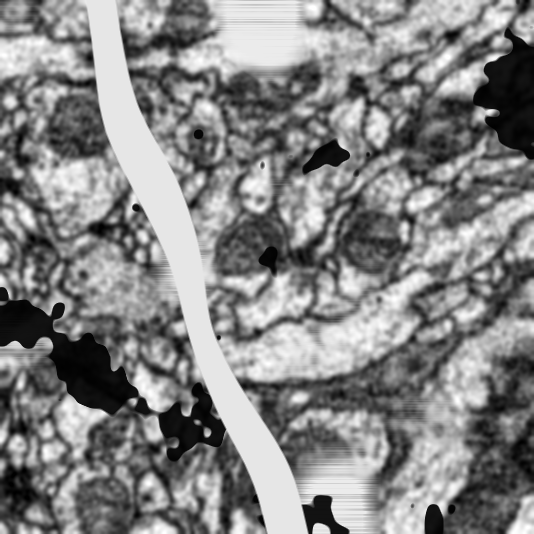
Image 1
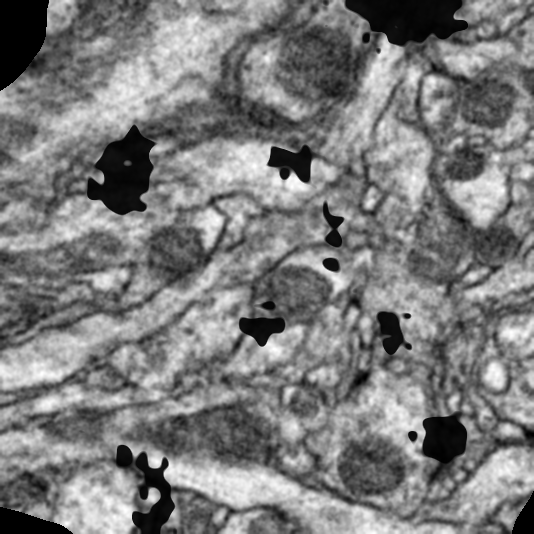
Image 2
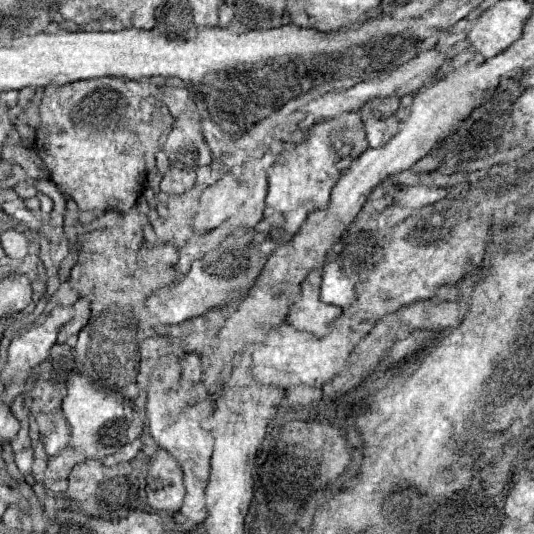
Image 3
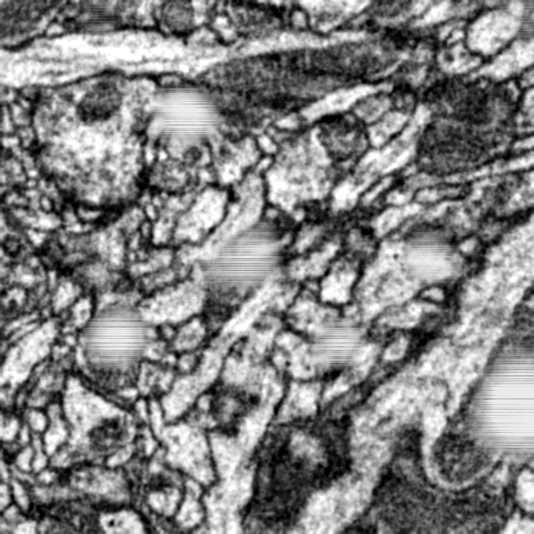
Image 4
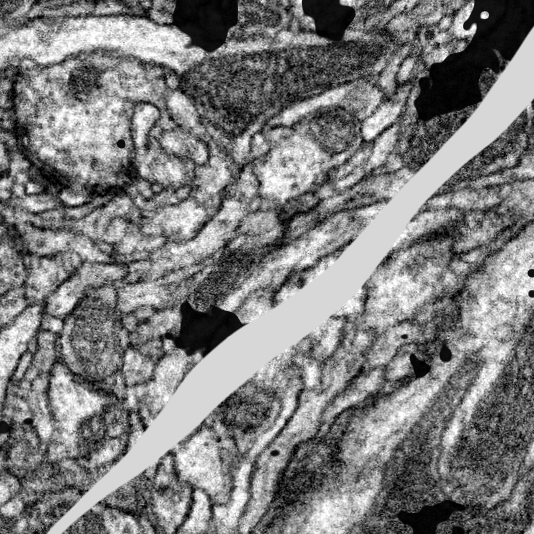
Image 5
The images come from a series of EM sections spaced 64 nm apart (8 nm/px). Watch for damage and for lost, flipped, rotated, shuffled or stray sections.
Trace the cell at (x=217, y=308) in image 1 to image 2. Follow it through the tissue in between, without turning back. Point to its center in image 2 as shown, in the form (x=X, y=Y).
(x=356, y=238)

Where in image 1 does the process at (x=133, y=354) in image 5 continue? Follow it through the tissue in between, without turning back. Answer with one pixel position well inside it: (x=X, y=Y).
(x=161, y=352)

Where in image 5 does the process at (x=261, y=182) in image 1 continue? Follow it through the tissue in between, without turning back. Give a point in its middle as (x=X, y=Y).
(x=179, y=223)

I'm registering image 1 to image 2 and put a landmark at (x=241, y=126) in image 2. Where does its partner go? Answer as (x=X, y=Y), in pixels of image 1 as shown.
(x=357, y=384)

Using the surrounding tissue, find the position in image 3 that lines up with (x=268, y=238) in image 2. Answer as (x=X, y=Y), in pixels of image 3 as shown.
(x=276, y=294)

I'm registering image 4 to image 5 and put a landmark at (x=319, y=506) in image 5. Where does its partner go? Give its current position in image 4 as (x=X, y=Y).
(x=312, y=499)

